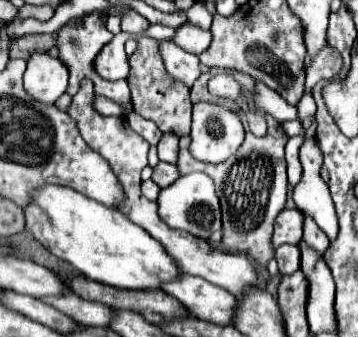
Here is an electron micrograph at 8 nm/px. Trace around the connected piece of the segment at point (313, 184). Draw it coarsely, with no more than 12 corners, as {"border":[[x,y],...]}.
{"border":[[307,131],[301,145],[303,179],[293,191],[297,209],[333,241],[337,215],[319,169],[323,155]]}

